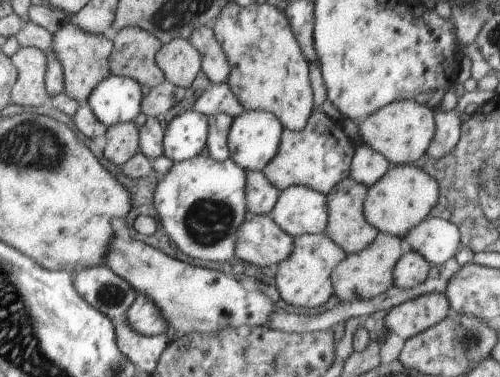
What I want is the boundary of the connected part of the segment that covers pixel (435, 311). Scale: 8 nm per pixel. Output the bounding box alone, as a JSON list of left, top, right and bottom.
[384,292,448,340]

